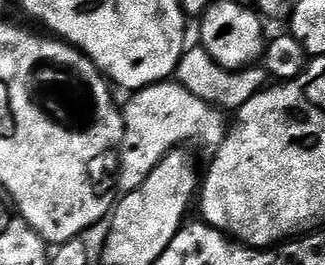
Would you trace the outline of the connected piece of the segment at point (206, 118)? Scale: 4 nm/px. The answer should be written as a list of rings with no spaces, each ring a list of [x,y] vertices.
[[[164,82],[154,84],[148,88],[138,89],[135,96],[126,105],[122,105],[123,113],[123,142],[119,150],[119,175],[117,184],[123,192],[132,192],[149,178],[149,174],[154,170],[170,152],[190,145],[190,140],[195,144],[204,144],[208,150],[214,150],[222,144],[223,139],[229,131],[228,121],[223,121],[224,113],[216,108],[214,104],[206,104],[197,94],[189,94],[185,86],[178,82]]]

